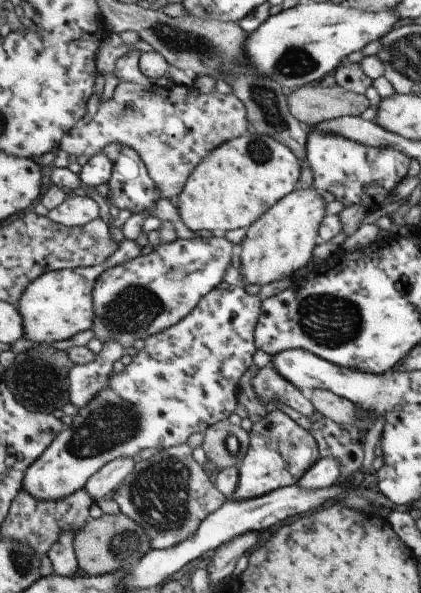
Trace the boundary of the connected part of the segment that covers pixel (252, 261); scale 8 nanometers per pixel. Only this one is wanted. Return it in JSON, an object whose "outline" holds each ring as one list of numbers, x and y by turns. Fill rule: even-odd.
{"outline":[[316,188,301,190,296,189,290,195,280,200,274,208,266,212,255,224,246,229,246,235,240,242,241,253,238,272,241,275,241,283,246,287,248,285,268,285,268,283,276,283,284,277,296,277,296,273,302,268,306,268,311,263,316,246,321,242,319,237,319,227,322,225,324,209,326,209,326,201,322,199,321,191]]}

